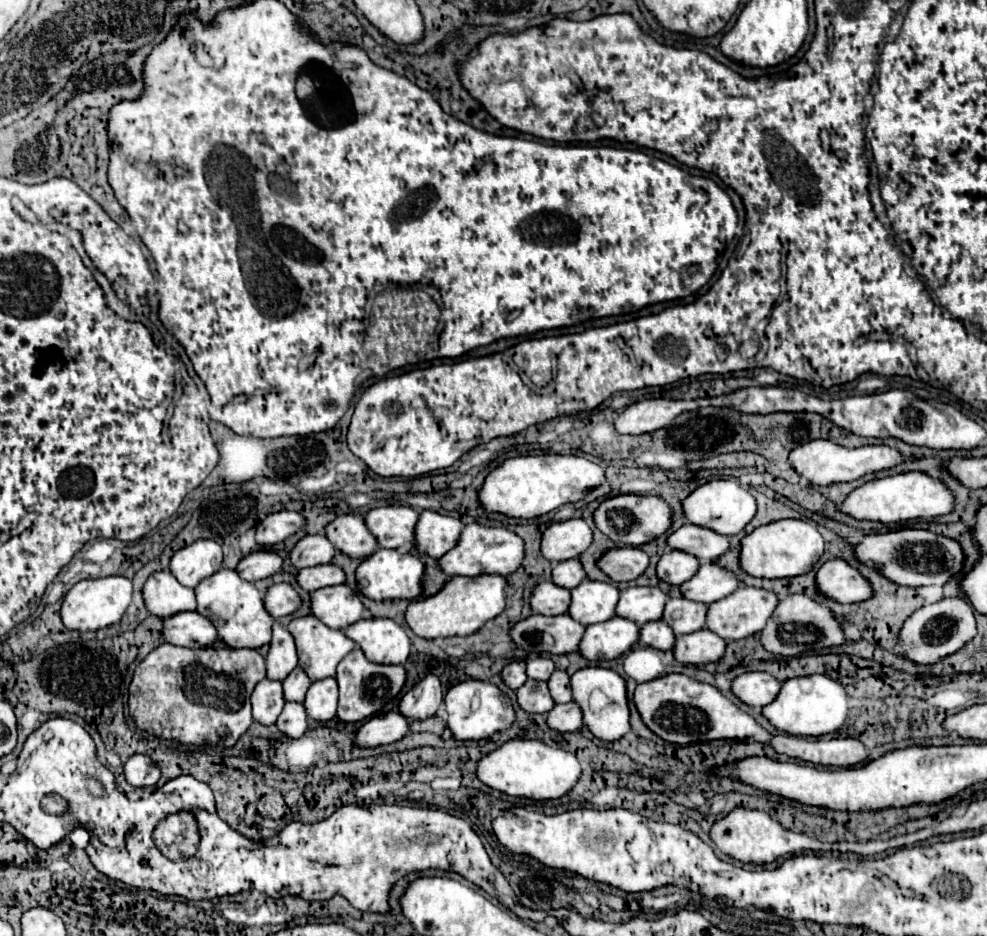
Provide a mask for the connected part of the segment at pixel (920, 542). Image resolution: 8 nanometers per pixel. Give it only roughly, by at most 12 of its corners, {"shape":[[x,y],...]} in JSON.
{"shape":[[914,528],[866,536],[860,562],[914,588],[944,586],[966,558],[956,540]]}

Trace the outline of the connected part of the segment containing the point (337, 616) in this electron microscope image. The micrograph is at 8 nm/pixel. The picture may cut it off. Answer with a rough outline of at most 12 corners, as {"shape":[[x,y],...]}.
{"shape":[[346,584],[312,592],[312,614],[344,630],[366,606]]}

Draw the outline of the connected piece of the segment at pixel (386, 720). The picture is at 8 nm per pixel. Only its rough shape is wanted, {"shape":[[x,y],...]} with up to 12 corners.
{"shape":[[398,710],[370,718],[358,730],[358,746],[402,740],[410,720]]}

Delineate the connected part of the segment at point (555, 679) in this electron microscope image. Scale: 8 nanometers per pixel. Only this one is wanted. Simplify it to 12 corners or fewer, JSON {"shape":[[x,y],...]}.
{"shape":[[554,670],[548,680],[554,702],[570,702],[570,674]]}

